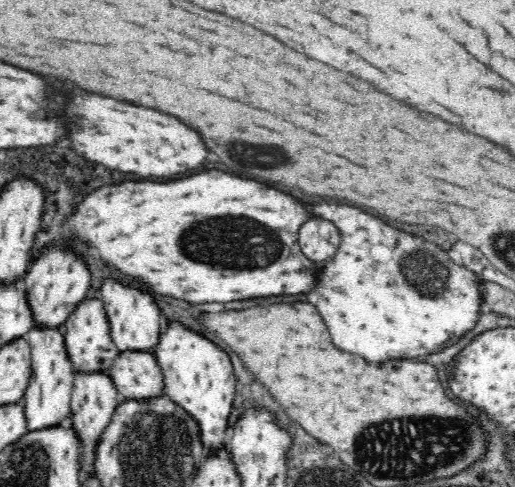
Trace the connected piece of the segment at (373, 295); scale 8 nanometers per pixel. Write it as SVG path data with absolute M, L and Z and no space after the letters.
M317 203L313 213L323 219L331 219L339 231L347 235L343 235L337 255L325 261L323 269L317 269L313 289L309 293L295 295L295 301L307 301L317 307L335 347L363 355L365 359L371 359L371 363L379 363L383 359L411 359L417 355L437 353L443 347L453 345L467 329L473 329L481 312L476 275L463 265L455 264L437 245L397 231L355 207Z

